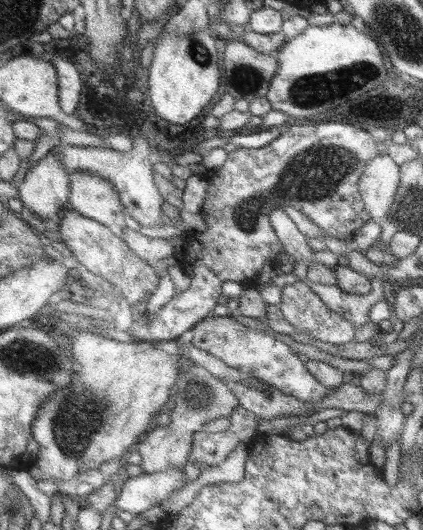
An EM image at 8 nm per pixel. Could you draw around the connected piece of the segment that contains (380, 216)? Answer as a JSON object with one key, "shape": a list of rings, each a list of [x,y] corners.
{"shape":[[[386,151],[364,166],[359,192],[371,220],[382,222],[388,218],[399,187],[400,168]]]}

